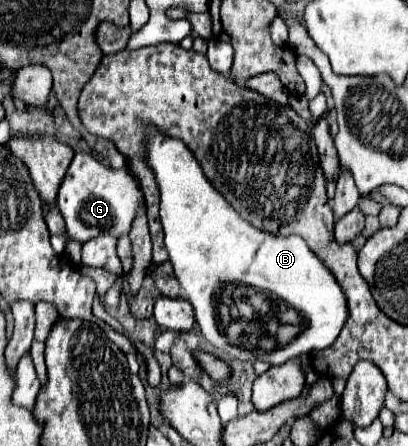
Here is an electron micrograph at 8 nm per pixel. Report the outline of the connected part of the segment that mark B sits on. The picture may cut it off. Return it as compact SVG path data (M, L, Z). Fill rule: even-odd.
M150 122L140 126L144 130L144 160L160 190L160 222L168 260L184 298L194 308L202 336L230 358L252 362L252 346L238 346L238 334L232 334L232 330L240 328L242 334L242 328L248 328L248 324L260 324L262 316L272 312L274 300L282 300L298 312L300 332L282 348L272 352L256 350L254 358L276 366L300 354L328 348L340 334L348 314L340 286L310 252L308 244L300 236L276 238L254 228L210 184L182 140L164 136ZM238 304L244 304L244 308L238 310Z

